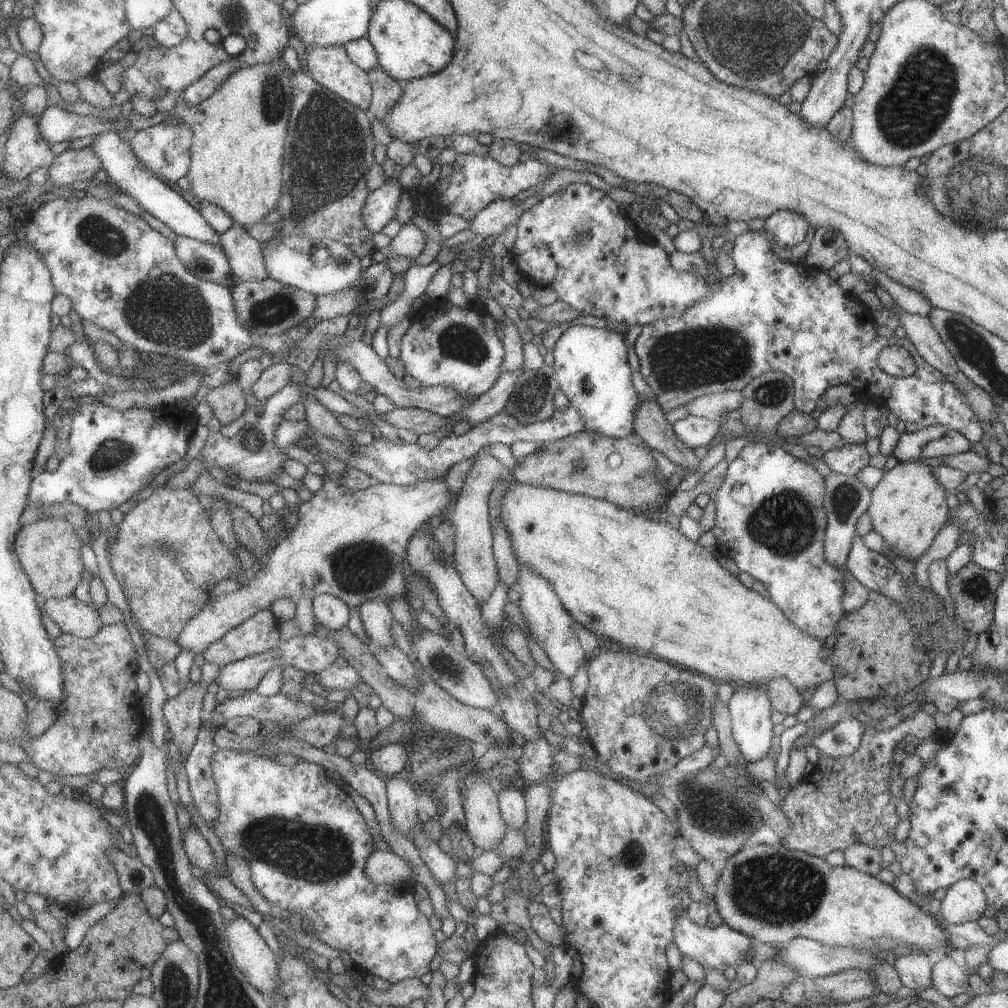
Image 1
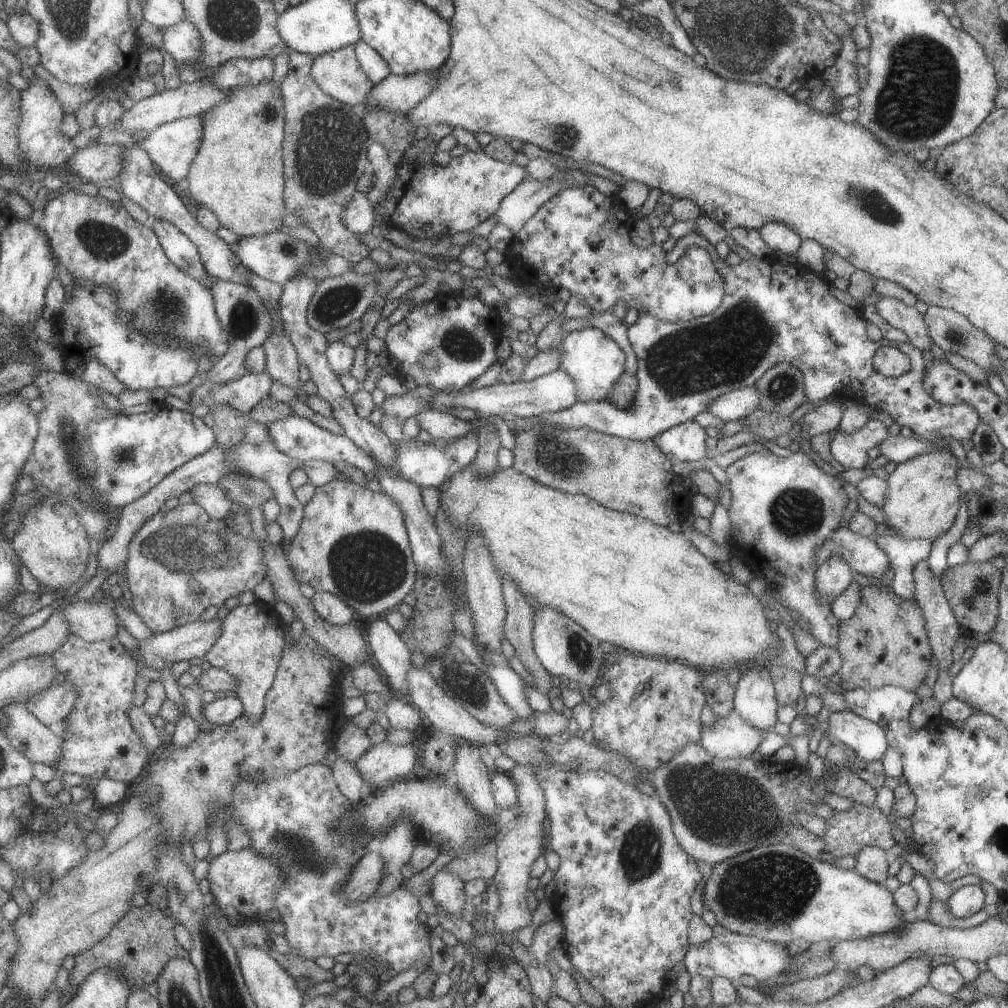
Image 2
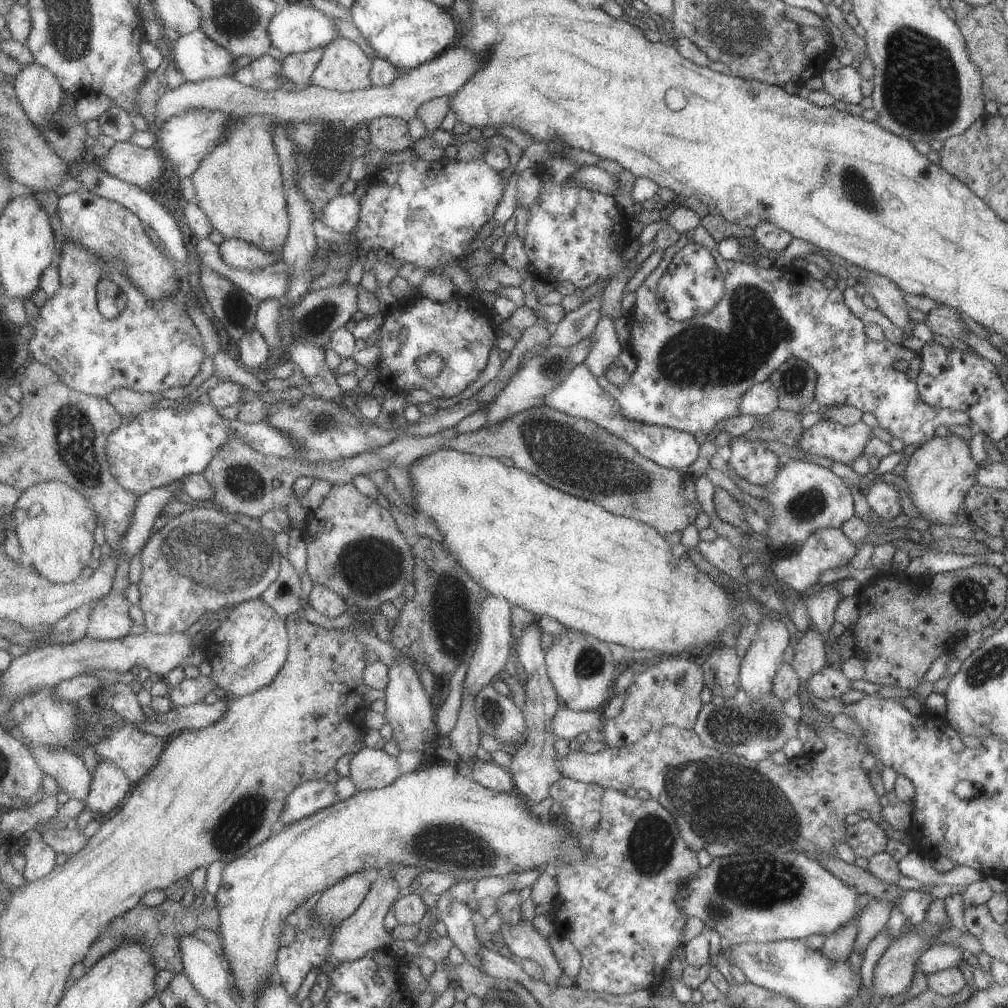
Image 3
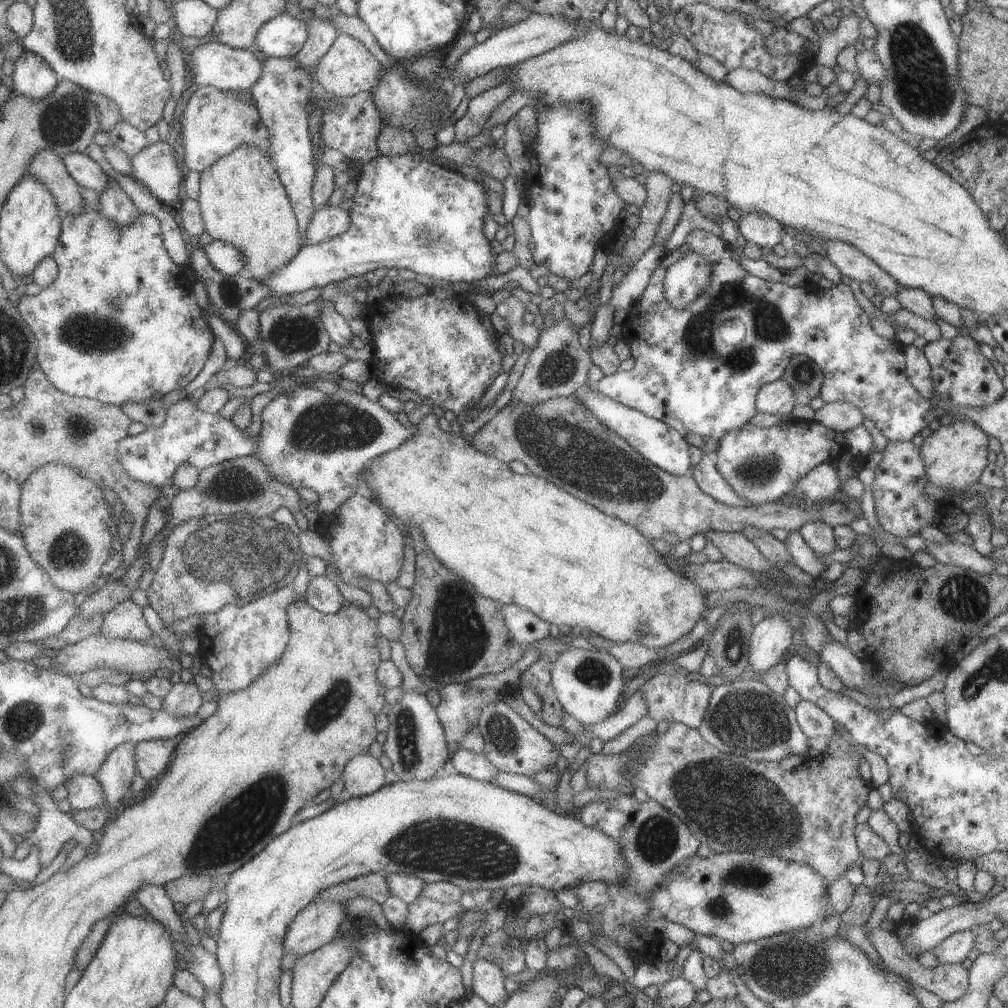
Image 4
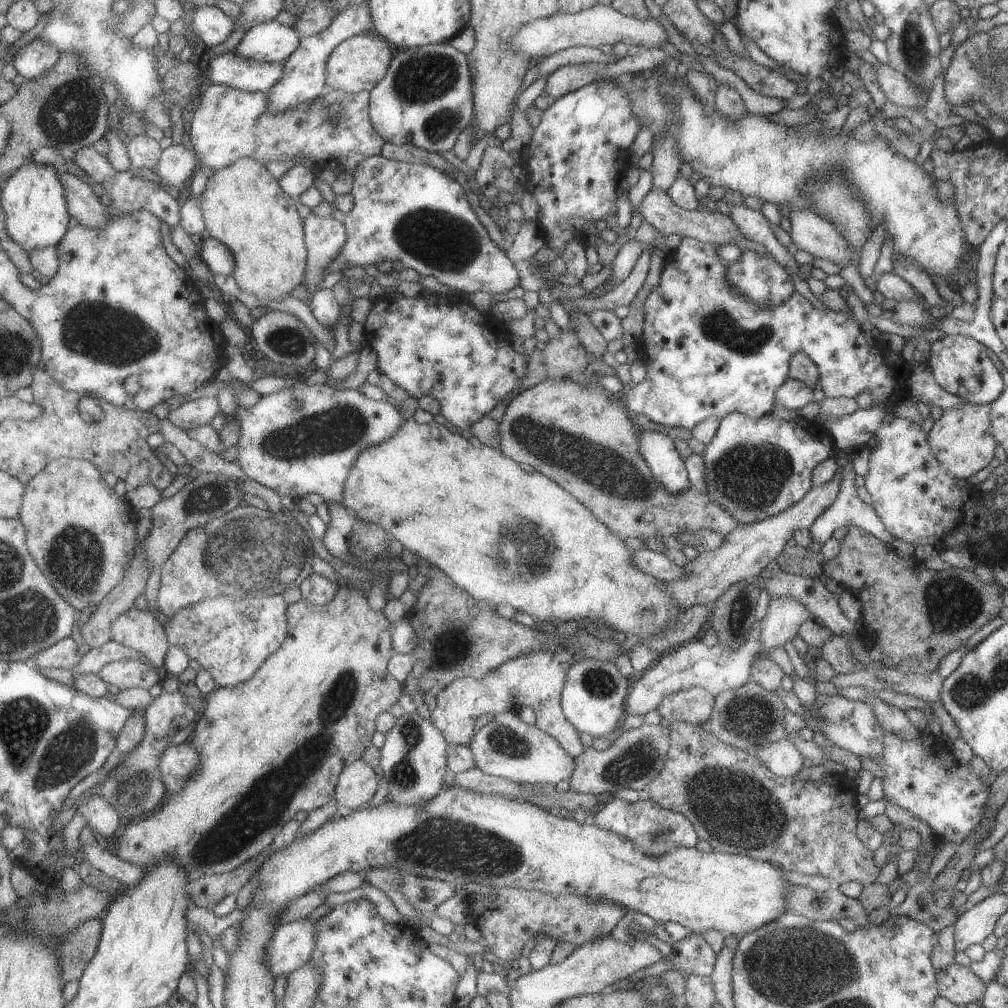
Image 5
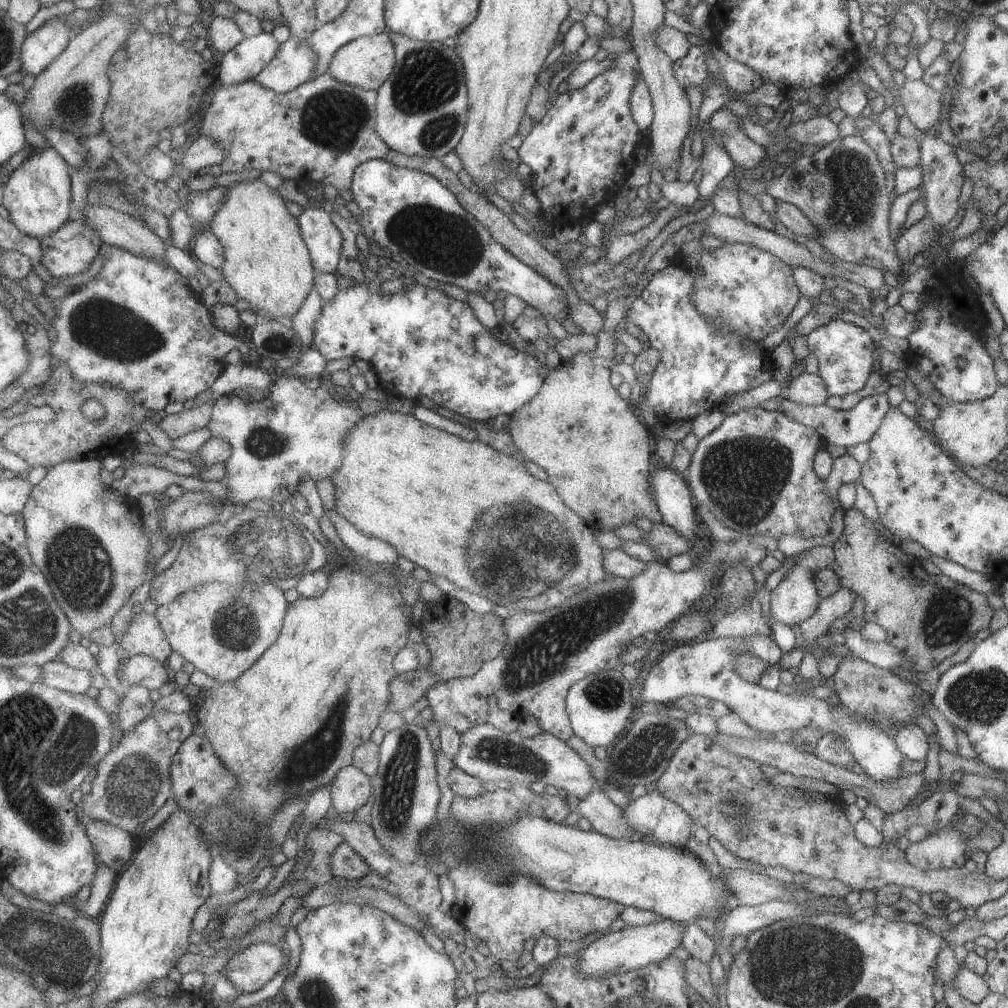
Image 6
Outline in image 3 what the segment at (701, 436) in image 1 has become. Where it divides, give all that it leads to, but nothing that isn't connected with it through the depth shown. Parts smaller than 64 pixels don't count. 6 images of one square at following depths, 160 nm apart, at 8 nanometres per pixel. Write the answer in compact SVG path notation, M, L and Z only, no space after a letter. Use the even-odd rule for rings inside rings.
M579 363L572 368L570 374L559 383L559 386L546 394L542 404L569 416L594 422L613 436L619 437L625 444L637 449L637 452L640 452L647 460L668 469L685 470L699 456L700 445L695 442L691 433L666 426L637 423L636 420L621 415L616 400L612 398L610 392L605 392L596 383L596 379L583 363Z

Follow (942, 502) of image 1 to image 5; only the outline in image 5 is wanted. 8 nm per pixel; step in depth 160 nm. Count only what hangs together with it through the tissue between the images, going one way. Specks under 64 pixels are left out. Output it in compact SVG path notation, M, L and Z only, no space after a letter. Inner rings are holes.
M961 403L957 408L945 409L939 419L933 421L926 434L932 455L945 467L948 474L956 479L966 479L975 474L994 457L993 450L997 443L992 435L990 404Z

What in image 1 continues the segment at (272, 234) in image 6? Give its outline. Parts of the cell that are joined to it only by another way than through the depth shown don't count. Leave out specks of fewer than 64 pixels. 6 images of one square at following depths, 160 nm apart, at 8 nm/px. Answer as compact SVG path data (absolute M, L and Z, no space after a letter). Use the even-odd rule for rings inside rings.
M276 62L247 65L235 71L213 96L181 114L181 119L187 121L194 132L191 168L187 176L192 192L202 203L213 203L223 208L244 227L263 222L267 214L279 209L287 135L294 106L292 74L287 69L281 70Z

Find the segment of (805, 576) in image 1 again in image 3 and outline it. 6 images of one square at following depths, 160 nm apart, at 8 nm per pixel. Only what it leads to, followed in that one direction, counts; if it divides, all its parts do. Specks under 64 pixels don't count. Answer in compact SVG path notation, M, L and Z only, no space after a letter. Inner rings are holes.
M790 459L781 465L771 482L765 486L765 497L761 500L772 510L772 516L766 521L766 535L772 540L775 552L785 554L796 552L812 532L820 528L840 528L841 524L854 515L854 500L851 499L849 487L831 469L803 460Z

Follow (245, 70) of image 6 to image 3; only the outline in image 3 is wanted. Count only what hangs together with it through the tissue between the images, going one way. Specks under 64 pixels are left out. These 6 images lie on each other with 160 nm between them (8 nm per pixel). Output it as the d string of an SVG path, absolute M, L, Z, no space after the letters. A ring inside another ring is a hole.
M300 3L286 5L280 8L279 12L271 21L269 32L272 43L274 44L274 52L281 57L292 55L293 53L304 53L315 50L319 47L325 47L339 38L339 32L335 28L335 20L314 6L305 7Z

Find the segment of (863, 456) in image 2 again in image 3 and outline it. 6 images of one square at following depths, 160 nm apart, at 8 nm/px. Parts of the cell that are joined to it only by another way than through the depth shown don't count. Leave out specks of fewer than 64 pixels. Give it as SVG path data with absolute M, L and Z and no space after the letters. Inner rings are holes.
M825 418L803 429L794 446L805 454L822 456L850 466L871 436L871 427L861 420L844 427Z

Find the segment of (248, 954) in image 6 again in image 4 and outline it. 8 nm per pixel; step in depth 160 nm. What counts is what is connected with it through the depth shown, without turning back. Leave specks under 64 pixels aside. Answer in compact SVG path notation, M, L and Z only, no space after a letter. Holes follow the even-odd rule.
M344 901L311 903L302 910L288 928L286 953L295 954L299 958L334 941L341 934L341 923L349 917L341 903Z

